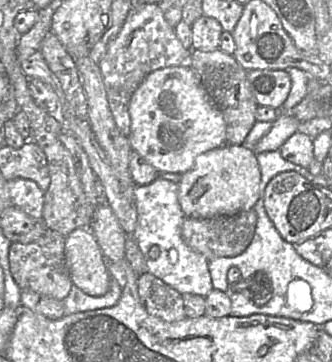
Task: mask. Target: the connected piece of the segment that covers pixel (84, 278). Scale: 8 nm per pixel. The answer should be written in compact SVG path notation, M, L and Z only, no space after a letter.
M89 227L65 237L65 258L73 285L90 296L102 296L109 290L111 276Z

